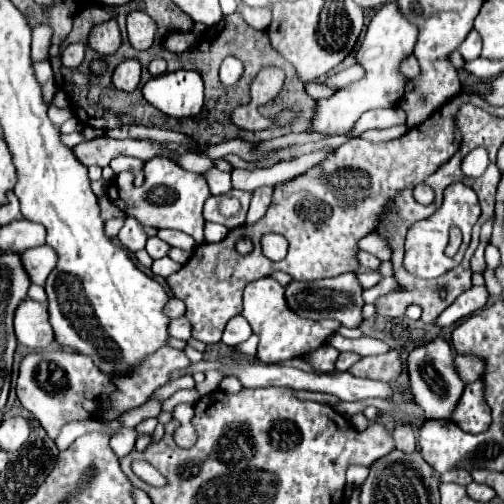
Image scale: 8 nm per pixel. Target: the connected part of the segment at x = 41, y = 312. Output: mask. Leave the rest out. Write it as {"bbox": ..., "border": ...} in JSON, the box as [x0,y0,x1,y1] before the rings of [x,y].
{"bbox":[15,297,53,349],"border":[[[25,297],[15,309],[17,341],[31,349],[49,349],[53,345],[53,327],[49,323],[47,305]]]}

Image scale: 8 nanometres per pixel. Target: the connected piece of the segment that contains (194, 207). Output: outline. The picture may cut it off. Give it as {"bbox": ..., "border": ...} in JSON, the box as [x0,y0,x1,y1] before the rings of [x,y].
{"bbox":[107,157,211,243],"border":[[[153,157],[145,163],[145,183],[137,187],[133,183],[131,173],[119,173],[117,179],[111,181],[107,187],[107,197],[113,201],[121,211],[125,211],[129,217],[137,219],[141,225],[157,227],[157,229],[177,229],[187,235],[191,235],[197,243],[205,243],[203,237],[203,203],[207,197],[211,197],[207,181],[197,175],[181,169],[171,159],[165,157]]]}

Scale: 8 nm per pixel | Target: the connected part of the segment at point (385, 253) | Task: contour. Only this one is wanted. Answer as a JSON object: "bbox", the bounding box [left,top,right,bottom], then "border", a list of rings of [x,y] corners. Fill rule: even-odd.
{"bbox":[359,233,391,261],"border":[[[371,233],[363,237],[363,241],[359,241],[359,249],[377,255],[381,261],[391,261],[391,247],[387,245],[385,239],[381,239],[379,233]]]}

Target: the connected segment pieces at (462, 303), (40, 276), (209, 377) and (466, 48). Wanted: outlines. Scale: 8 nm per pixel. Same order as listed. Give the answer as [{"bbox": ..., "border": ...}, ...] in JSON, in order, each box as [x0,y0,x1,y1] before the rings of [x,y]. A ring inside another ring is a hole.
[{"bbox":[435,285,487,327],"border":[[[481,285],[481,287],[471,287],[469,291],[465,291],[463,295],[459,295],[455,299],[455,303],[451,307],[447,307],[435,321],[435,325],[439,327],[449,327],[453,323],[457,323],[459,319],[465,319],[469,315],[473,315],[475,311],[483,309],[485,303],[487,303],[487,287]]]},{"bbox":[21,247,57,285],"border":[[[33,247],[21,253],[21,263],[23,269],[27,271],[31,283],[35,285],[45,285],[45,279],[49,277],[49,273],[53,271],[55,263],[57,263],[57,255],[51,247]]]},{"bbox":[195,371,223,397],"border":[[[208,371],[205,373],[205,376],[205,380],[195,387],[201,397],[216,391],[219,388],[221,379],[223,379],[223,375],[217,373],[217,371]]]},{"bbox":[459,31,481,61],"border":[[[471,31],[467,39],[461,43],[459,53],[465,57],[465,61],[473,61],[481,55],[481,35],[477,31]]]}]

